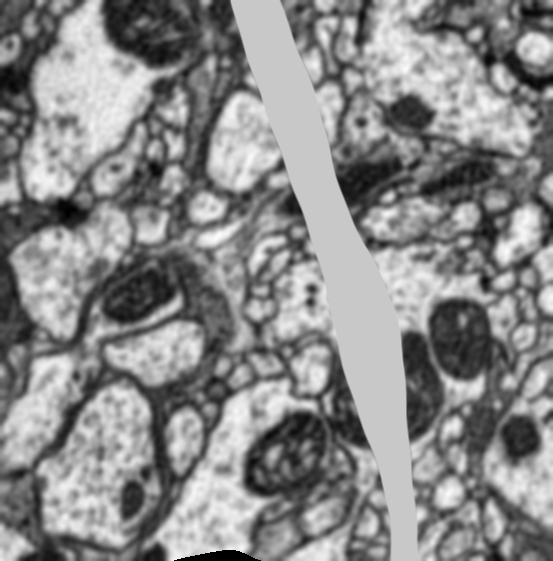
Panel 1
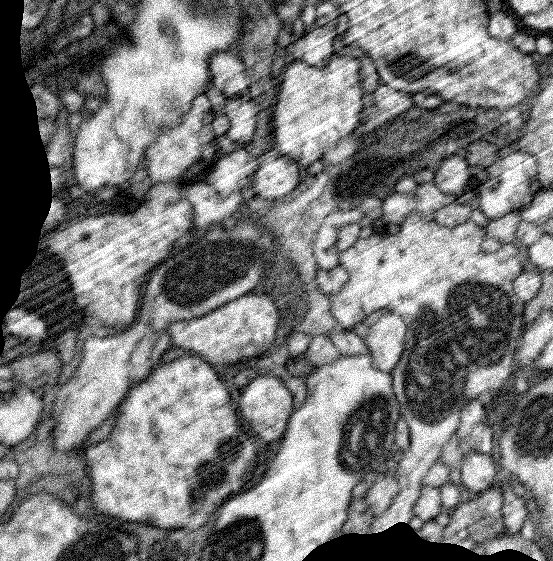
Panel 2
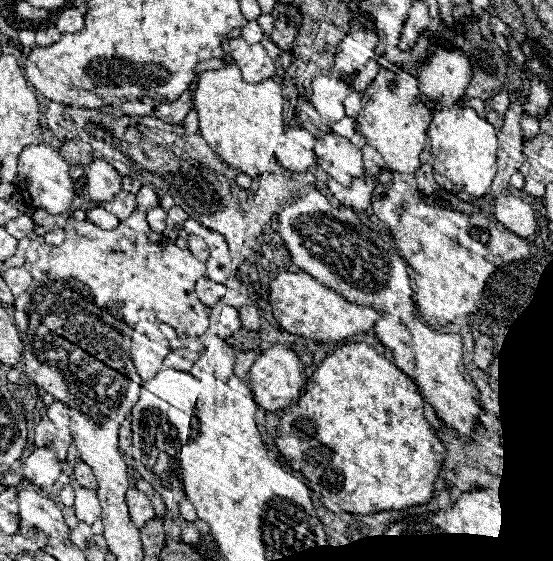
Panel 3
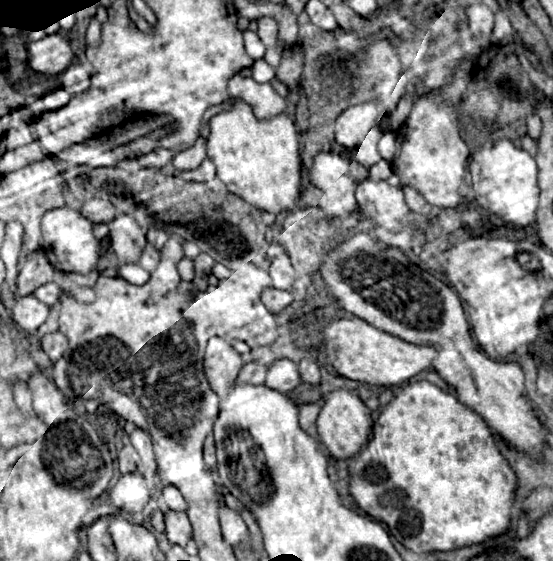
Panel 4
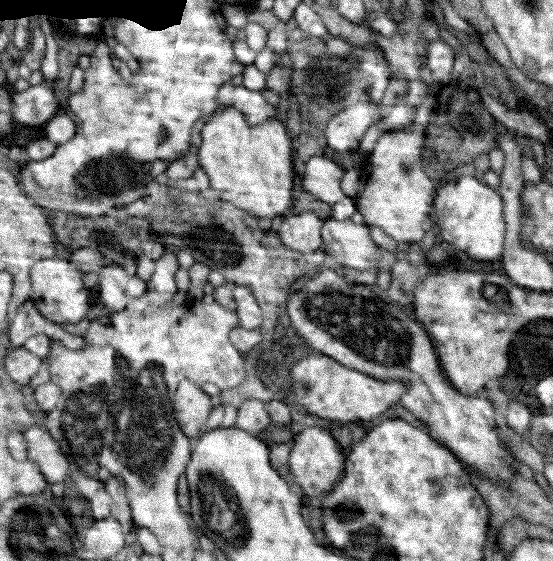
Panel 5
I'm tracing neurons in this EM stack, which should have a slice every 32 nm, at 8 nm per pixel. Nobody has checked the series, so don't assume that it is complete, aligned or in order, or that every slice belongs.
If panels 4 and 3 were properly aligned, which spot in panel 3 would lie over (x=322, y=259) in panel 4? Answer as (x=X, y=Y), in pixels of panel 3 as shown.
(x=274, y=210)

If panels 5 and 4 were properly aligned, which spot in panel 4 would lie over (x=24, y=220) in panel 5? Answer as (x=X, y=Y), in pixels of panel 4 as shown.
(x=36, y=169)

